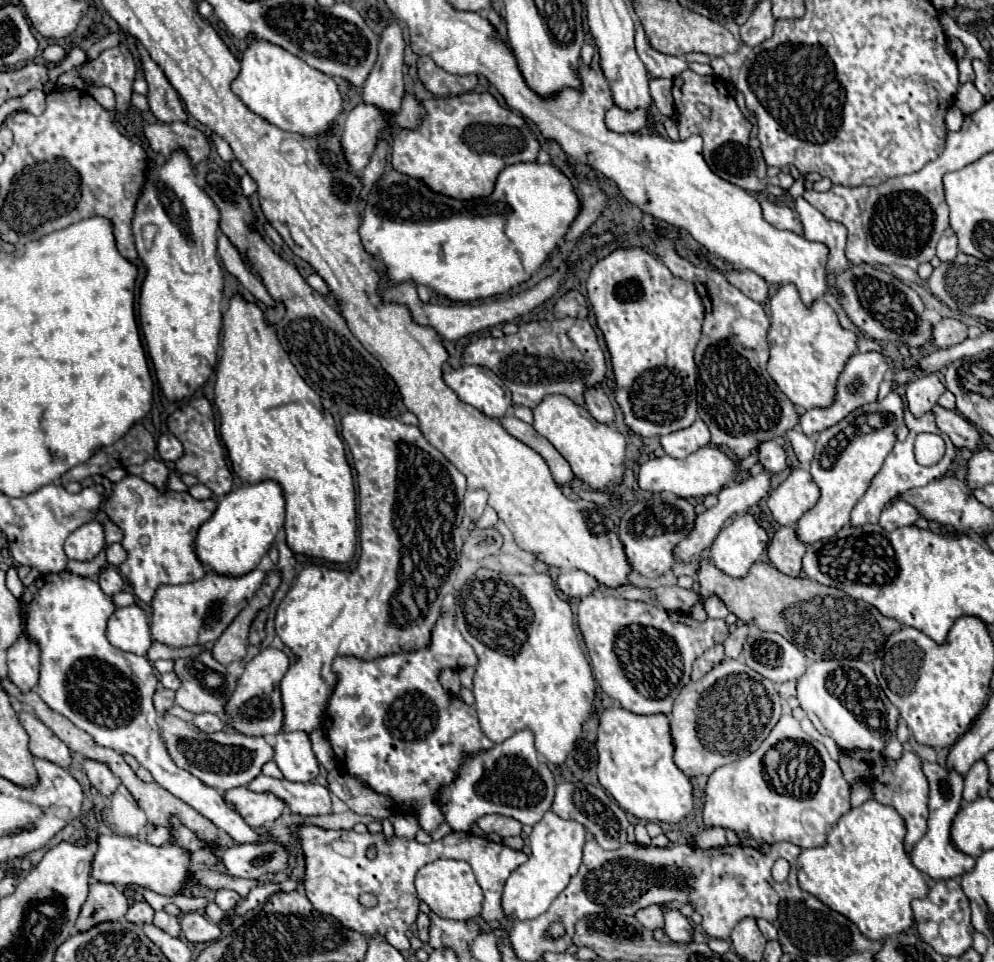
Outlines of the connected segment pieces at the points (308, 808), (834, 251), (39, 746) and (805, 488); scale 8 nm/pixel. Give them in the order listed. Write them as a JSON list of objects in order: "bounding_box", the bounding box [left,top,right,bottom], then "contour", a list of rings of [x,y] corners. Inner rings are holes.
[{"bounding_box":[246,774,332,816],"contour":[[[264,774],[256,776],[246,784],[252,792],[272,792],[278,800],[284,800],[286,808],[298,816],[318,816],[332,812],[330,790],[318,782],[312,784],[296,784],[288,780],[268,778]]]},{"bounding_box":[796,198,850,282],"contour":[[[804,198],[796,200],[796,212],[804,224],[804,238],[812,242],[822,242],[830,248],[828,258],[828,278],[834,282],[834,276],[846,268],[850,262],[844,256],[846,248],[846,228],[836,220],[828,220],[822,212],[812,208]]]},{"bounding_box":[18,710,72,768],"contour":[[[22,710],[18,716],[20,716],[20,724],[24,726],[24,730],[30,736],[28,748],[32,752],[32,756],[46,758],[62,768],[68,768],[72,762],[68,746],[44,722],[40,722],[34,714]]]},{"bounding_box":[768,468,820,526],"contour":[[[794,468],[788,478],[772,490],[768,508],[772,518],[782,526],[796,526],[800,516],[808,512],[820,498],[820,490],[808,470]]]}]

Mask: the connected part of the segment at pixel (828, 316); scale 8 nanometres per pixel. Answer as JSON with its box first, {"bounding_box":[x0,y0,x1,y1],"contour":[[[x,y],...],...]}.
{"bounding_box":[770,284,858,410],"contour":[[[794,284],[780,286],[770,298],[770,316],[770,376],[794,406],[806,410],[830,406],[834,402],[836,380],[844,370],[844,364],[858,350],[856,332],[842,328],[836,312],[824,300],[816,300],[812,308],[806,308]]]}

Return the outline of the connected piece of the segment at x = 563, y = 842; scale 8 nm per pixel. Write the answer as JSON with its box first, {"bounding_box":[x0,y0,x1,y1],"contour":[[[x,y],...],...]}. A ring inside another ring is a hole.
{"bounding_box":[502,812,586,920],"contour":[[[546,812],[544,818],[532,826],[532,834],[530,834],[530,850],[532,854],[528,856],[526,864],[518,866],[510,878],[506,880],[504,886],[504,894],[502,894],[502,908],[508,916],[508,920],[528,920],[528,918],[536,918],[540,914],[544,914],[548,910],[548,906],[552,904],[552,900],[568,886],[570,878],[576,876],[578,868],[580,868],[580,860],[582,860],[582,848],[586,842],[586,828],[576,822],[576,820],[562,820],[560,816],[556,816],[554,812]]]}

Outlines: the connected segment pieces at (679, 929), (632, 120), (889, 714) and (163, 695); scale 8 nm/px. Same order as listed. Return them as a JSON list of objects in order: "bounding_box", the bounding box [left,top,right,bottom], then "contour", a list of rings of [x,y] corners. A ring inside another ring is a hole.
[{"bounding_box":[664,910,694,944],"contour":[[[678,910],[666,912],[666,914],[664,914],[664,920],[666,920],[664,932],[666,932],[666,936],[668,936],[672,942],[678,942],[678,944],[690,944],[690,942],[694,942],[694,938],[692,938],[694,928],[690,926],[688,918],[684,918]]]},{"bounding_box":[606,106,646,134],"contour":[[[612,106],[606,112],[606,126],[612,132],[618,134],[628,134],[636,132],[646,124],[646,110],[636,110],[636,112],[624,112],[618,106]]]},{"bounding_box":[796,660,900,752],"contour":[[[820,660],[808,664],[796,684],[796,698],[816,730],[834,738],[842,748],[860,746],[882,752],[886,740],[894,736],[900,718],[896,706],[882,692],[872,664],[862,660]]]},{"bounding_box":[154,690,174,714],"contour":[[[162,690],[154,694],[154,708],[158,714],[164,714],[172,706],[174,706],[174,690]]]}]

